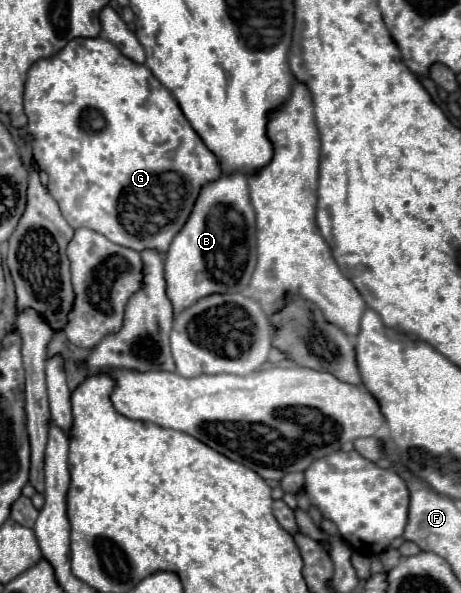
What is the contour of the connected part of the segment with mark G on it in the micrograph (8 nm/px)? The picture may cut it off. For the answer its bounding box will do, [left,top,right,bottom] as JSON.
[24,36,222,252]

